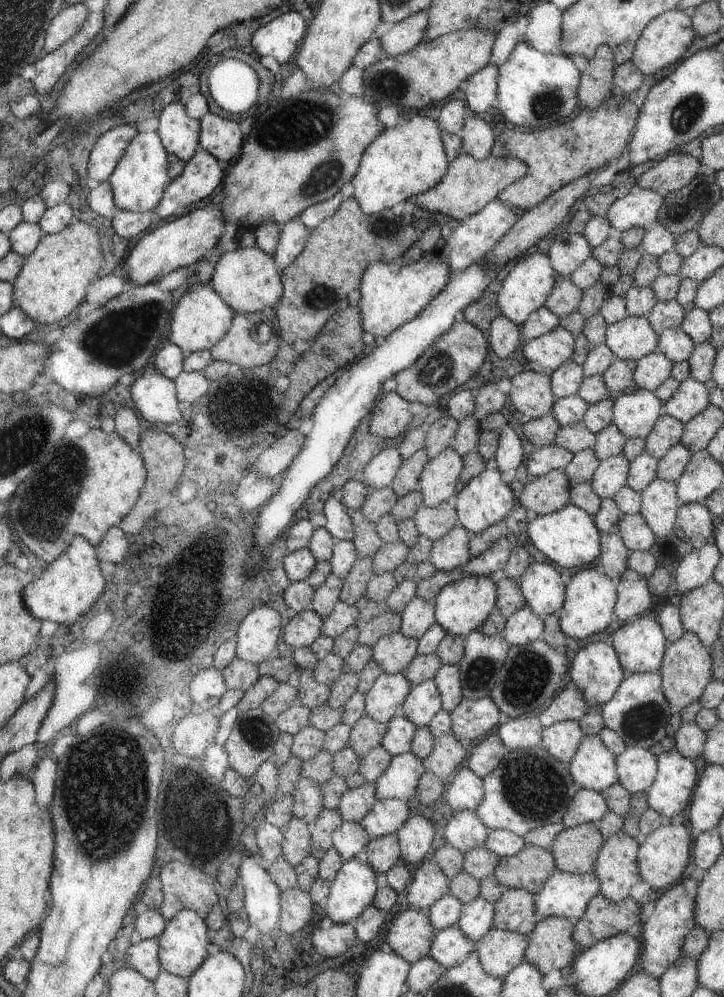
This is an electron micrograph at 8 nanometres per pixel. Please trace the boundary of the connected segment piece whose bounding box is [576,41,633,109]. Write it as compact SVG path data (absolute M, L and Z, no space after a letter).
M628 41L613 48L602 45L595 50L578 77L576 98L580 108L595 109L614 93L611 83L614 66L628 62L632 51L633 43Z

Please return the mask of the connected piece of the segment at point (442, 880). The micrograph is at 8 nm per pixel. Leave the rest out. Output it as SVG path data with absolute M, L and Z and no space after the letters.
M423 862L405 888L405 900L409 907L426 912L433 902L448 895L448 882L435 862Z

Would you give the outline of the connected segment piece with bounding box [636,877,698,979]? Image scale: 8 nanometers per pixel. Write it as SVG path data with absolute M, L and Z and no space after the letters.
M683 878L673 888L665 890L655 902L651 916L641 924L641 943L636 968L646 976L657 979L666 972L677 958L680 958L680 947L684 937L695 925L692 920L694 910L694 893L698 882L693 878Z

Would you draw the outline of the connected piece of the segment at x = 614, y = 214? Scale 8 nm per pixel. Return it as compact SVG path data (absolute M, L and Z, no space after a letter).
M637 188L623 197L618 197L605 210L602 218L615 230L616 235L656 220L662 201L661 191Z

